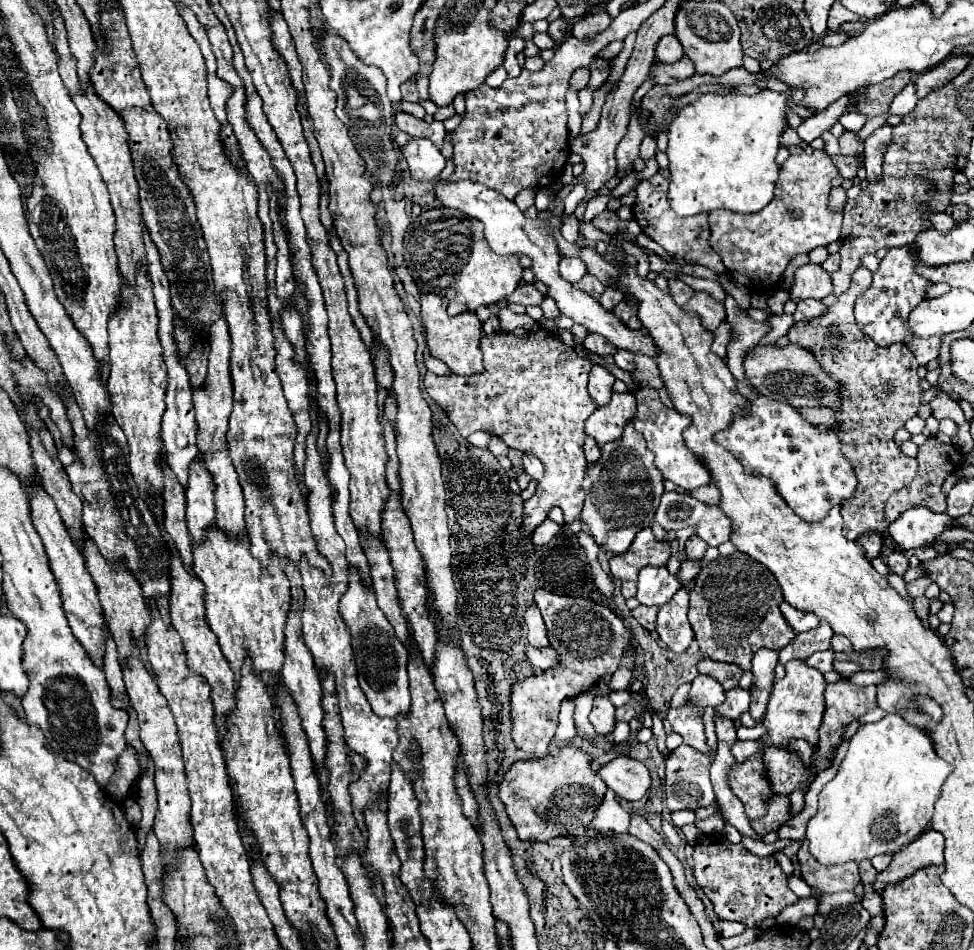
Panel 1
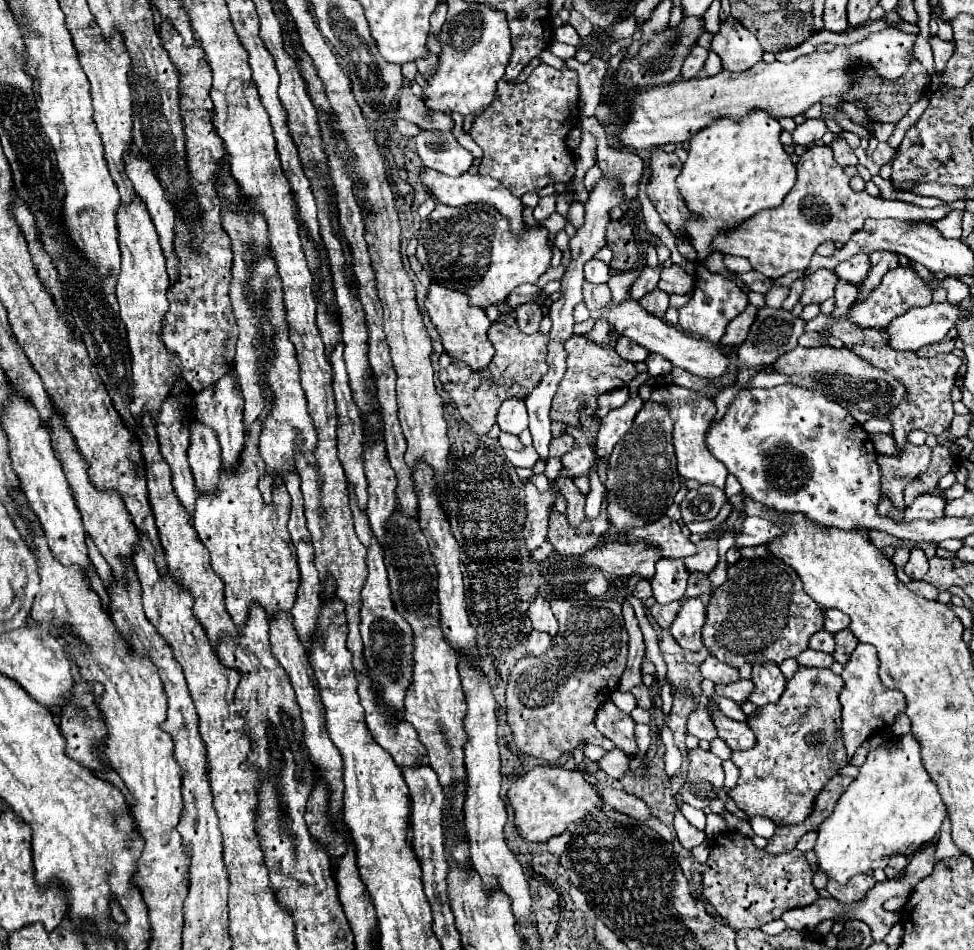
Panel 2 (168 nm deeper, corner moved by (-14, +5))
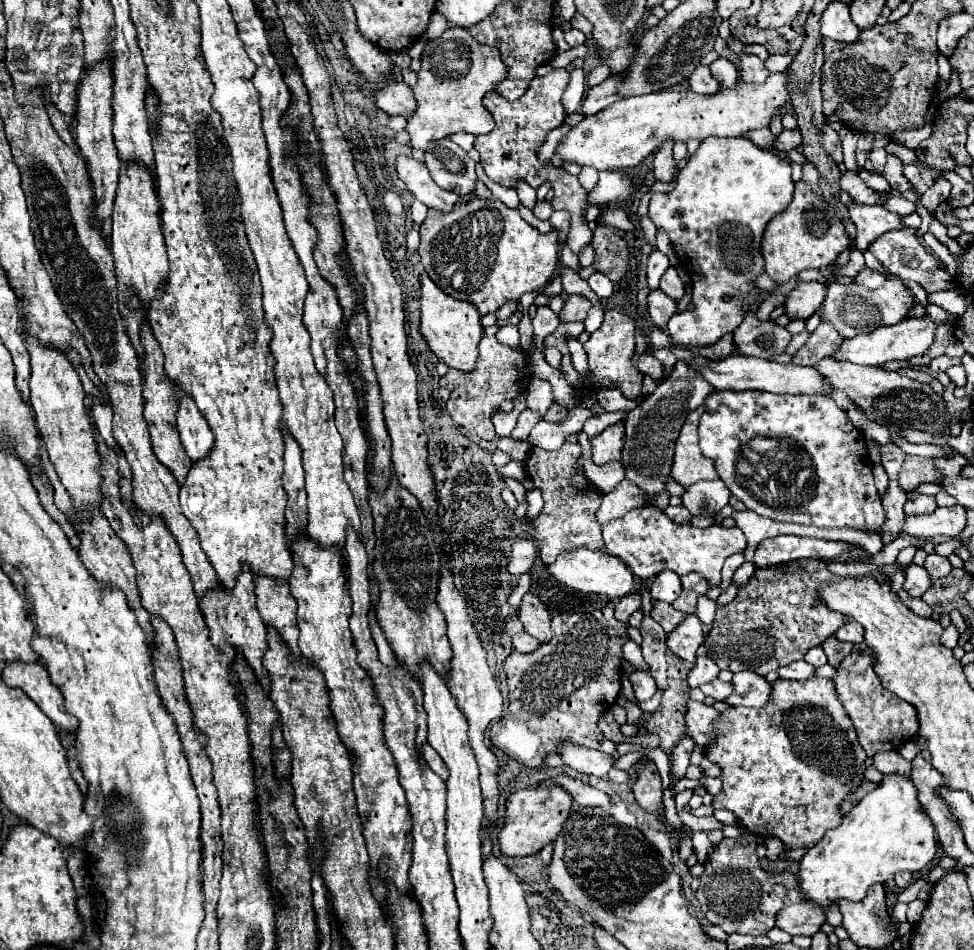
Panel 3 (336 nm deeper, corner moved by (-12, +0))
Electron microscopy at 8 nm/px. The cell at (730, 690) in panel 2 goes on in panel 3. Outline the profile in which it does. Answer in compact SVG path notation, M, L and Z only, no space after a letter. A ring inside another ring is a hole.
M712 680L708 684L702 684L700 690L706 694L706 696L712 696L714 700L724 700L732 694L732 684L730 682L722 682L722 680Z

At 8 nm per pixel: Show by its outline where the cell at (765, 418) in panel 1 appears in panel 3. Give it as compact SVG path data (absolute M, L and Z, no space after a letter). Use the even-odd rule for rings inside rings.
M714 390L700 418L702 454L714 460L718 476L744 506L778 522L806 526L882 530L884 510L872 478L872 462L860 430L828 396L788 396L772 392Z

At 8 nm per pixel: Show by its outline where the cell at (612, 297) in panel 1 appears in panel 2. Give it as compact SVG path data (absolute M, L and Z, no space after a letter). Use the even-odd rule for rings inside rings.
M644 269L642 271L642 275L632 283L632 287L630 287L630 299L640 299L640 297L644 297L648 291L652 291L652 289L656 289L656 285L658 285L658 279L660 279L660 271L652 271L652 269Z

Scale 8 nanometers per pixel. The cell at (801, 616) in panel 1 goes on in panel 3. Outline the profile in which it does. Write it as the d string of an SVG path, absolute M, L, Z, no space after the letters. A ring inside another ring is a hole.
M850 620L848 624L844 624L844 626L836 632L836 638L838 638L838 640L842 640L842 642L860 644L860 642L864 640L864 638L862 638L862 634L864 634L862 624L858 624L856 620Z

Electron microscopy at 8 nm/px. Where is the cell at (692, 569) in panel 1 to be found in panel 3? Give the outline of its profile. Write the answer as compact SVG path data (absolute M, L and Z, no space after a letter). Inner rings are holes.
M682 590L682 594L676 598L674 606L684 612L684 614L694 614L696 612L696 602L698 602L698 594L692 590Z

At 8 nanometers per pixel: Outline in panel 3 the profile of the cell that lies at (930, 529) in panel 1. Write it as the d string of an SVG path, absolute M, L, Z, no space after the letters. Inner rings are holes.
M916 496L906 502L906 514L930 514L936 510L936 500L932 496Z

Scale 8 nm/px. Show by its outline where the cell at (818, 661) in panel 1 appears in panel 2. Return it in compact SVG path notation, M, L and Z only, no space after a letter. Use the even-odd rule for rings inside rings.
M804 651L802 655L796 657L800 665L810 665L810 667L832 667L834 663L834 657L828 655L828 653L818 653L818 651Z

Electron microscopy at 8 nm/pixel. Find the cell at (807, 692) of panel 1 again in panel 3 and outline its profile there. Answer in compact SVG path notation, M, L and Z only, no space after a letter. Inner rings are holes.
M816 676L804 682L778 678L772 682L772 700L768 700L766 708L728 708L716 718L714 728L716 740L712 740L704 752L706 758L722 770L722 790L714 796L712 806L730 810L738 822L756 836L780 838L784 850L812 848L818 844L824 832L836 828L844 818L840 812L844 796L866 780L866 752L830 680L820 680Z

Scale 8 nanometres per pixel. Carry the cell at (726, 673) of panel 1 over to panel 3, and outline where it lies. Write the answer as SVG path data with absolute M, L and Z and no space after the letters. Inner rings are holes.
M698 656L694 668L688 672L688 684L690 688L698 688L704 682L712 682L714 678L718 678L720 668L716 666L716 662L712 662L712 658L708 656Z

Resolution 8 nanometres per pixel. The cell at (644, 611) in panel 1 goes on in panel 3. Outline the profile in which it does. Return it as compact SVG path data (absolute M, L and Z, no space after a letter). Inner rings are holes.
M654 602L650 616L664 628L664 632L672 632L686 618L684 612L676 610L672 604L664 604L664 602Z

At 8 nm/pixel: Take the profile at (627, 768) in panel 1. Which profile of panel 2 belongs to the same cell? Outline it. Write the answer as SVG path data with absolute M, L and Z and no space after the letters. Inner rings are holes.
M612 749L612 751L608 751L600 761L598 761L598 765L600 765L600 769L606 773L606 775L610 775L610 777L614 777L614 779L620 779L624 773L630 773L630 767L628 767L628 757L624 757L624 753L620 751L620 749Z

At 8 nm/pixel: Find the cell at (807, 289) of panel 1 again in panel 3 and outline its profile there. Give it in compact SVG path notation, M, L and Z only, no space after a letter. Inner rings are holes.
M798 282L786 296L784 308L790 320L808 320L824 302L826 286L820 282Z

